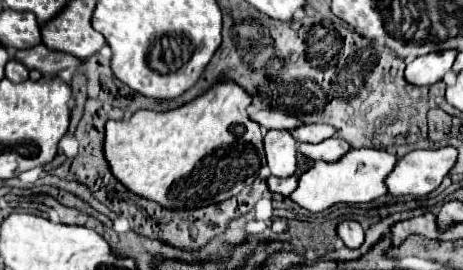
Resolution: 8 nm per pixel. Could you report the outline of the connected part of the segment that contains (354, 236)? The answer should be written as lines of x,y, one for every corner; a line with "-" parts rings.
343,221
337,229
341,241
349,247
349,249
359,249
365,241
365,231
357,221

